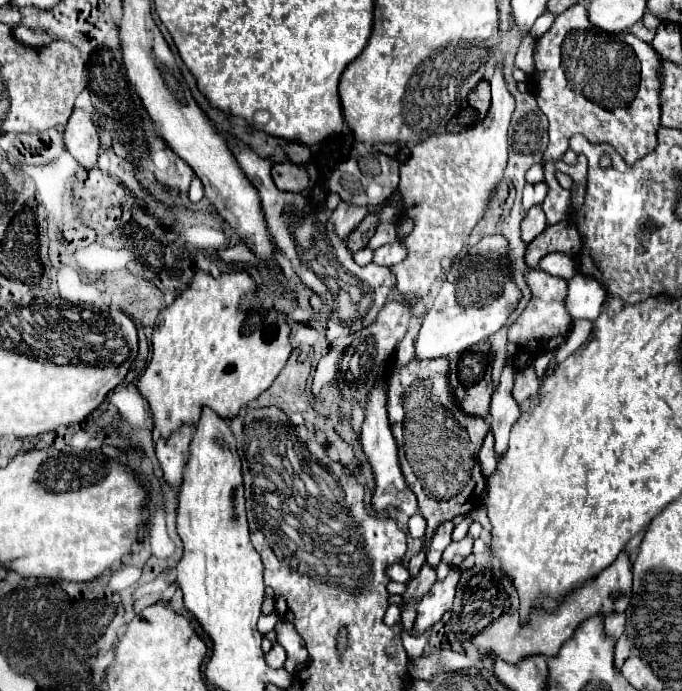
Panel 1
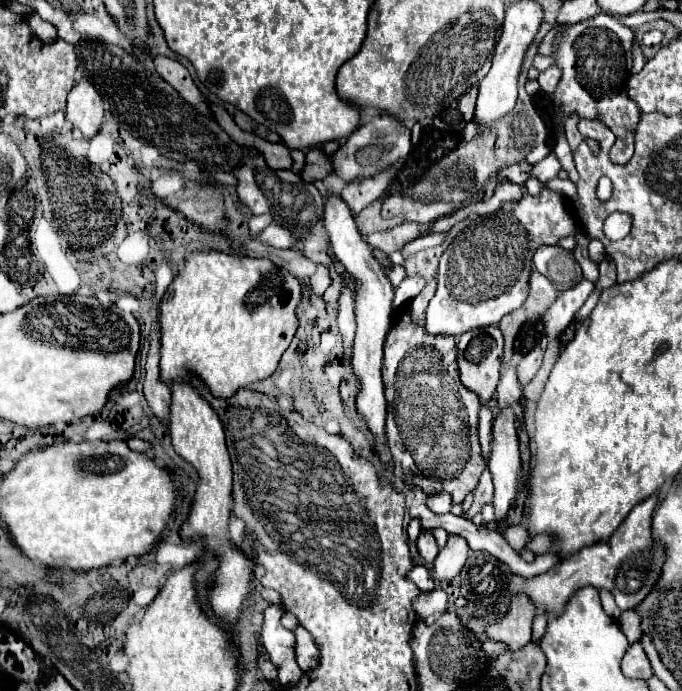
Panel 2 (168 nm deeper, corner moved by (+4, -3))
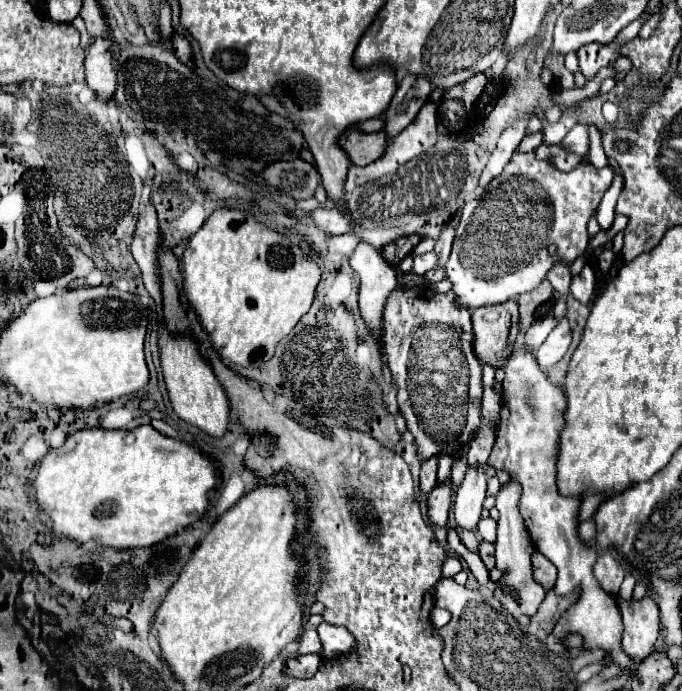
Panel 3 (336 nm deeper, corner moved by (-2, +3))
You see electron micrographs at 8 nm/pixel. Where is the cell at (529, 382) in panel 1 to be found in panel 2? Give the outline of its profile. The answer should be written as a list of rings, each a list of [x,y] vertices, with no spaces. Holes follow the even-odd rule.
[[[536,346],[520,360],[520,364],[518,364],[518,380],[520,380],[520,384],[528,384],[536,376],[536,372],[542,366],[542,358],[544,358],[544,350],[540,346]]]

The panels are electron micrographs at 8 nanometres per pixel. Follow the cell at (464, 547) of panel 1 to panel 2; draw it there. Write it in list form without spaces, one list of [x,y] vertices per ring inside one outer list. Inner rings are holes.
[[[486,468],[486,470],[482,472],[480,480],[478,480],[478,486],[476,486],[476,492],[474,492],[474,502],[472,502],[472,506],[467,510],[465,510],[463,506],[463,517],[469,520],[474,514],[478,514],[478,512],[482,510],[482,506],[486,506],[486,504],[492,502],[492,496],[494,496],[492,474],[490,474],[490,470]]]

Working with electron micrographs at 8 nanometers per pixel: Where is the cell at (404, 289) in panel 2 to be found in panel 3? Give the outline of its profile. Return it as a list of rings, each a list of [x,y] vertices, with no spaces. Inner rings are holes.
[[[428,252],[428,254],[422,254],[422,256],[416,256],[416,258],[414,258],[414,268],[412,268],[412,272],[414,272],[416,276],[424,276],[424,274],[430,272],[434,266],[436,266],[436,254],[434,254],[434,252]]]

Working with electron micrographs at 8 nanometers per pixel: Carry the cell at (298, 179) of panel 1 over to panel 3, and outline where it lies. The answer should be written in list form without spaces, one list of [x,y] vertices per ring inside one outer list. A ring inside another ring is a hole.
[[[346,130],[340,136],[340,146],[342,150],[346,150],[350,164],[354,166],[368,166],[370,162],[374,162],[386,148],[386,134],[378,132],[378,134],[362,134],[358,130]]]

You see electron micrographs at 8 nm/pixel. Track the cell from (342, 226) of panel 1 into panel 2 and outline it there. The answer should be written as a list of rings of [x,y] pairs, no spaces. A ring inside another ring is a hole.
[[[394,166],[394,168],[386,168],[386,170],[378,172],[376,176],[368,176],[362,180],[348,182],[340,196],[342,196],[342,200],[346,200],[350,210],[354,214],[358,214],[372,200],[376,200],[380,194],[386,192],[386,188],[396,180],[396,174],[398,174],[398,168]]]

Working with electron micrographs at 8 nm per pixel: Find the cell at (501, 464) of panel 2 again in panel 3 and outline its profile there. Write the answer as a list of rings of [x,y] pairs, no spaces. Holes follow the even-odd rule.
[[[510,480],[508,484],[504,484],[500,488],[500,492],[496,494],[496,508],[500,512],[498,518],[498,540],[496,540],[496,568],[504,570],[498,588],[494,592],[494,598],[502,604],[502,610],[512,616],[512,618],[520,618],[520,616],[528,616],[532,618],[540,606],[540,602],[544,600],[544,590],[542,586],[534,580],[532,576],[532,554],[534,554],[534,544],[530,540],[530,534],[524,526],[524,520],[520,518],[520,482]],[[516,592],[516,598],[510,594]]]

